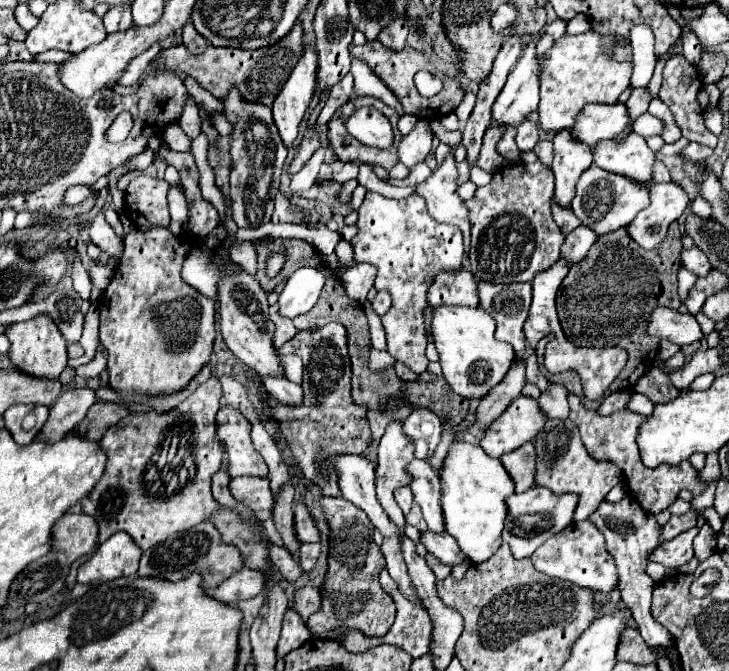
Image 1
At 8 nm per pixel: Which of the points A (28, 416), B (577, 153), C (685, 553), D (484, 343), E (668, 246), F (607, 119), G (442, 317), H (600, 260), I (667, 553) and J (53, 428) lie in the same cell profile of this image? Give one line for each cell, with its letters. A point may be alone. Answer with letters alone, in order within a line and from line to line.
A
B
C I
D G
E H
F
J

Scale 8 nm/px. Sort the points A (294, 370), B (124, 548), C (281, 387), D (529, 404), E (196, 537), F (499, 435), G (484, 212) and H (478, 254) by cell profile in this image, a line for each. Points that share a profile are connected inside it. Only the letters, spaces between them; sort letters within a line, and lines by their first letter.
A
B
C
D F
E
G H

